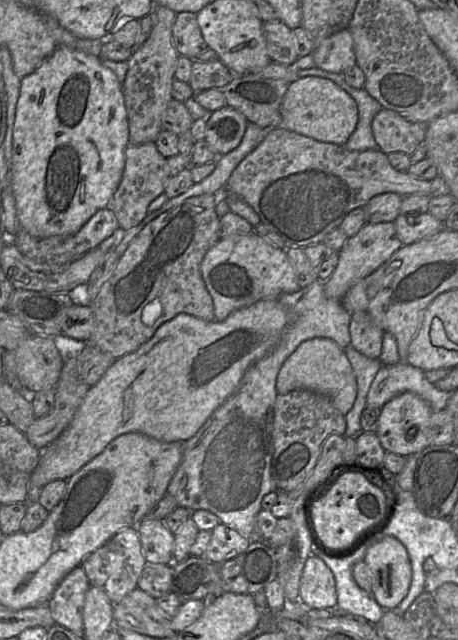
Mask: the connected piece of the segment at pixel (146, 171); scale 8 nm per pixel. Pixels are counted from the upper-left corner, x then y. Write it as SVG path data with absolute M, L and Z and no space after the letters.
M155 142L128 144L125 150L125 167L120 184L111 201L111 208L119 228L127 231L137 226L148 214L148 206L164 192L168 174L167 159L160 154Z

